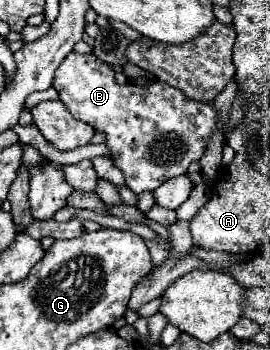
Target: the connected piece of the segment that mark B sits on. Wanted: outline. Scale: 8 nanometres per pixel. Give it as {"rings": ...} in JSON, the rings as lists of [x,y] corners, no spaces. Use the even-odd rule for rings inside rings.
{"rings":[[[71,52],[69,56],[65,56],[65,60],[55,72],[53,88],[59,92],[61,102],[77,120],[87,122],[95,132],[105,134],[105,146],[111,152],[113,164],[123,172],[125,186],[137,196],[141,192],[155,192],[163,182],[183,176],[191,162],[201,160],[219,124],[219,108],[213,102],[191,100],[179,88],[173,88],[161,80],[155,80],[145,86],[133,82],[119,86],[115,82],[115,72],[93,54]]]}

